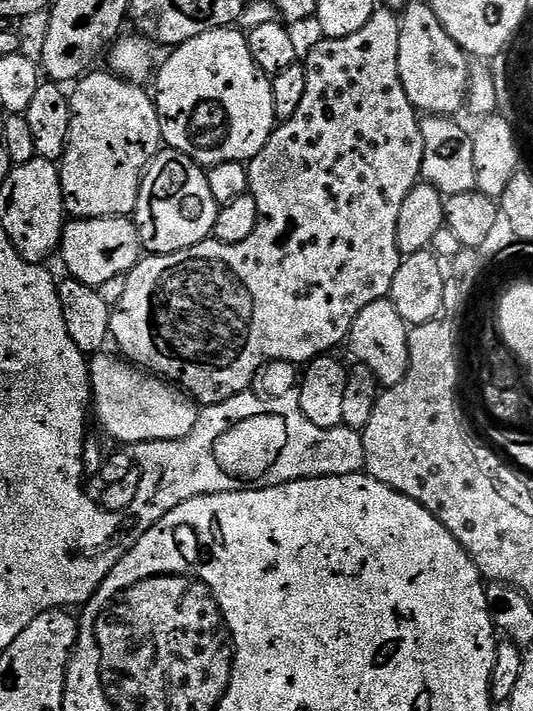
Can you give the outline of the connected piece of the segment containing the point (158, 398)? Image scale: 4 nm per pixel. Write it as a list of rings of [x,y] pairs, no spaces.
[[[97,353],[88,364],[91,374],[94,409],[103,430],[114,439],[128,444],[149,444],[154,441],[181,440],[197,425],[199,405],[183,389],[150,372],[145,372],[127,359]]]

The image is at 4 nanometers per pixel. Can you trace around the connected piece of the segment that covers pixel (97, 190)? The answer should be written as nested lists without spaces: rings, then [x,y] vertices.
[[[111,70],[96,71],[81,76],[70,92],[70,134],[66,154],[58,164],[64,210],[78,220],[131,217],[144,173],[162,148],[156,101],[144,93],[141,85],[124,80]]]

